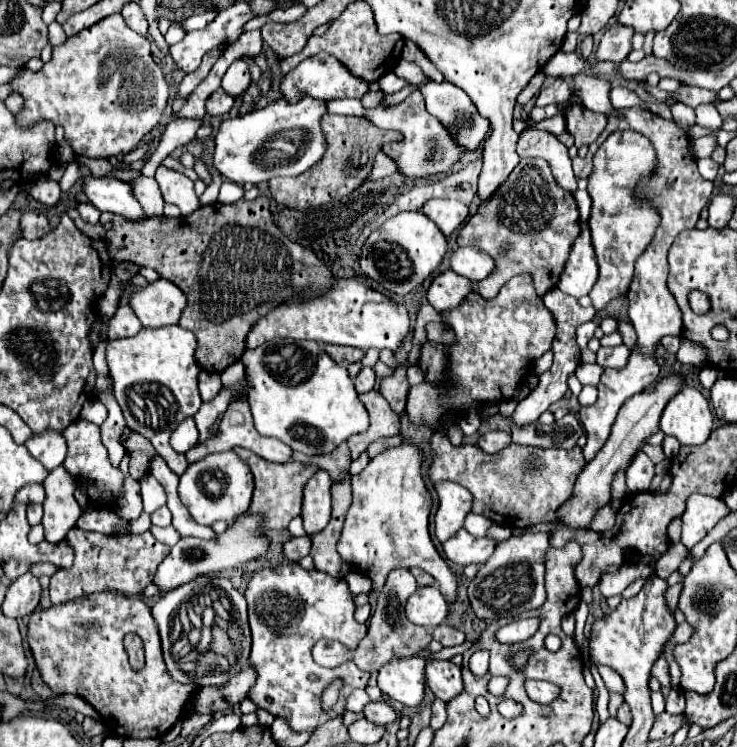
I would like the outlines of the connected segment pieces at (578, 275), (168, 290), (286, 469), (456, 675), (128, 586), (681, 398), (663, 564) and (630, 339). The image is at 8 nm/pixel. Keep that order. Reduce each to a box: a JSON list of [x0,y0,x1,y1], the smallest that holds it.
[[558,223,598,299],[130,277,184,327],[234,449,318,533],[426,661,462,703],[48,526,170,603],[660,387,714,445],[655,542,687,579],[618,321,636,349]]

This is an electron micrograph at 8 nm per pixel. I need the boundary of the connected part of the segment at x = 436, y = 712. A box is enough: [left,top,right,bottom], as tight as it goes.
[430,701,446,729]

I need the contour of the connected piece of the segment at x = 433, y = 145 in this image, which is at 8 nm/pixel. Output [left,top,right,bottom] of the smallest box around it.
[328,91,462,179]

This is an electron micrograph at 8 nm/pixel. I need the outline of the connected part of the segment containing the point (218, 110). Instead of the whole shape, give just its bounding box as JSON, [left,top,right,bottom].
[206,89,232,117]

